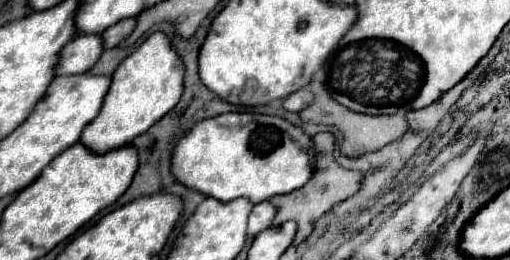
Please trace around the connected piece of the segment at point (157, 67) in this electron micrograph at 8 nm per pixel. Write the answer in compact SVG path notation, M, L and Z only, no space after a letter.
M163 33L147 37L135 53L119 63L111 77L109 91L103 99L99 115L83 129L81 143L93 153L109 153L131 145L153 123L157 123L169 109L173 109L183 93L183 63L177 57L171 41Z

